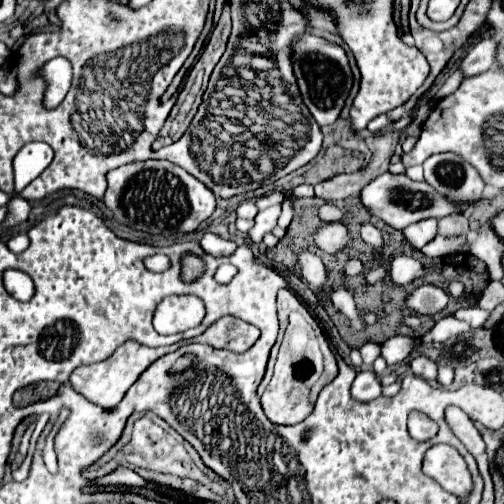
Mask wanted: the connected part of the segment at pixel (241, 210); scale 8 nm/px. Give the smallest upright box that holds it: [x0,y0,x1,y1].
[236,200,258,219]

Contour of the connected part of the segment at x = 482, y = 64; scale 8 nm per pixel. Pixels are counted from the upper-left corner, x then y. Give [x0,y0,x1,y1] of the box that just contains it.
[460,40,496,78]

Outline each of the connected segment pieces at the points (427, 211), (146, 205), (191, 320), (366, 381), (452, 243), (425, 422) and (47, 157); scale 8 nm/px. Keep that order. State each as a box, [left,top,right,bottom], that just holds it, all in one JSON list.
[[360,172,460,230],[104,160,214,236],[152,295,205,334],[352,370,382,402],[420,236,466,258],[408,412,438,442],[13,142,52,194]]

